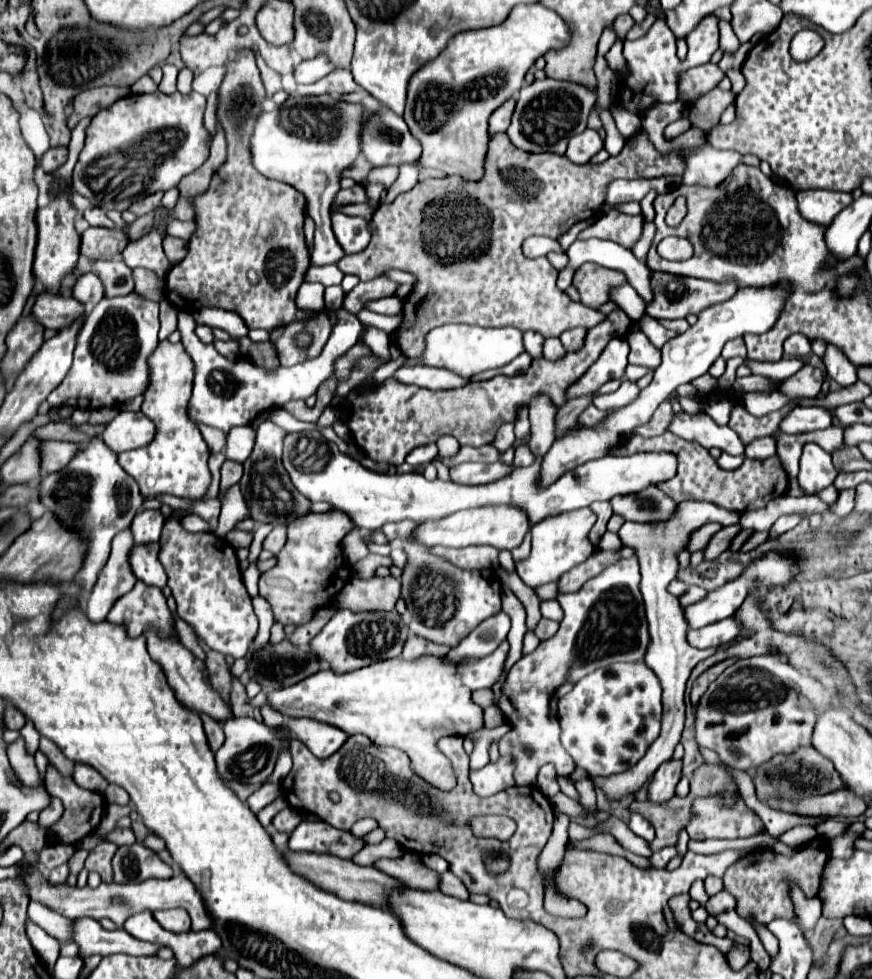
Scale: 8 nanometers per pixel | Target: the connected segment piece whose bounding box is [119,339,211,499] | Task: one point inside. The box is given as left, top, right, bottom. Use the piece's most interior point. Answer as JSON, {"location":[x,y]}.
{"location":[175,462]}

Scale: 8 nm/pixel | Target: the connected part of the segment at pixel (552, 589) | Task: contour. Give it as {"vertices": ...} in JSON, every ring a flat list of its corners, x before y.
{"vertices":[[549,583,549,585,537,587,535,591,537,591,537,595,539,595,541,601,545,601,545,599,557,599,557,595,559,595,559,587,557,587,557,583]]}

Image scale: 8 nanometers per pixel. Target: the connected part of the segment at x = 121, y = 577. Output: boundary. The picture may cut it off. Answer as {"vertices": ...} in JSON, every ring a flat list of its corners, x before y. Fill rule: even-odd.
{"vertices":[[131,529,119,531,111,543,111,555,99,573,99,579,85,603,91,621,103,621,113,603,133,589,137,577,129,567,129,553,133,549]]}

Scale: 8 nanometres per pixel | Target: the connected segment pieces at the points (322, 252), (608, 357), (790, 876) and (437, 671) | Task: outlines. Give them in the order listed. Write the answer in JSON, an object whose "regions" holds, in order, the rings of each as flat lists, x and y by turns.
{"regions":[[[331,95,291,97,277,111,263,113,259,117,259,123,255,125,255,135,251,139,255,169,265,177,289,183,291,187,301,191,309,201,307,211,311,217,305,215,307,219,305,219,304,235,310,246,315,232,311,265,337,263,345,255,331,231,329,205,335,193,339,191,339,181,341,181,343,171,355,183,363,183,369,169,373,169,371,165,367,165,363,154,359,154,361,131,363,131,363,121,365,121,363,117,369,113,373,111,369,111,363,105,347,103]],[[625,337,611,339,611,343,603,349,599,359,577,379,575,385,579,387,579,397,597,391,603,383,611,379,621,379,625,375,627,355,629,355,627,339]],[[817,837,801,845,791,857,775,853,771,849,751,851,739,857,723,875,723,889,737,901,735,911,747,921,769,925,773,919,795,919,795,907,791,901,791,887,799,887,807,897,817,897,823,879,823,867,829,861,829,845,823,837]],[[423,655,417,659,385,659,371,663,363,669,351,671,337,675,333,671,317,671,315,675,299,681,297,685,285,687,275,691,273,695,267,697,267,703,277,707,285,717,313,717,317,721,329,723,333,727,343,729,347,735,361,733,367,735,373,743,377,745,387,745,387,747,397,747,405,751,411,759,413,775,423,779,425,783,441,789,441,791,451,791,455,787,457,779,453,773,453,767,447,757,437,749,437,741,447,735,469,735,479,729,483,729,483,709,473,703,471,699,471,689,467,689,461,679,459,679,459,665,461,661,449,661,447,657,435,657,435,655]]]}

